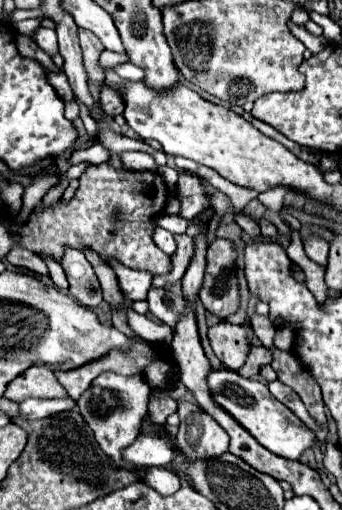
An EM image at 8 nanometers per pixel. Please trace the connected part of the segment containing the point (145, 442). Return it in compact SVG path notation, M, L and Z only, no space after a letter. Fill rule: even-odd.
M137 436L137 440L123 448L123 460L141 466L141 468L151 468L151 466L165 466L173 460L173 448L165 438L159 436Z

